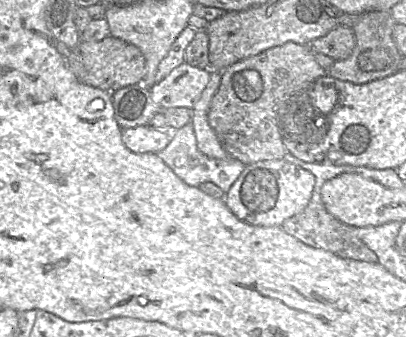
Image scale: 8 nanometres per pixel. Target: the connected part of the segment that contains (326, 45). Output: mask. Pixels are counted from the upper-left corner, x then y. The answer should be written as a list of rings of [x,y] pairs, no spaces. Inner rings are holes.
[[[337,25],[324,36],[314,39],[310,44],[314,53],[322,53],[334,61],[350,56],[355,47],[355,34],[351,27]]]

